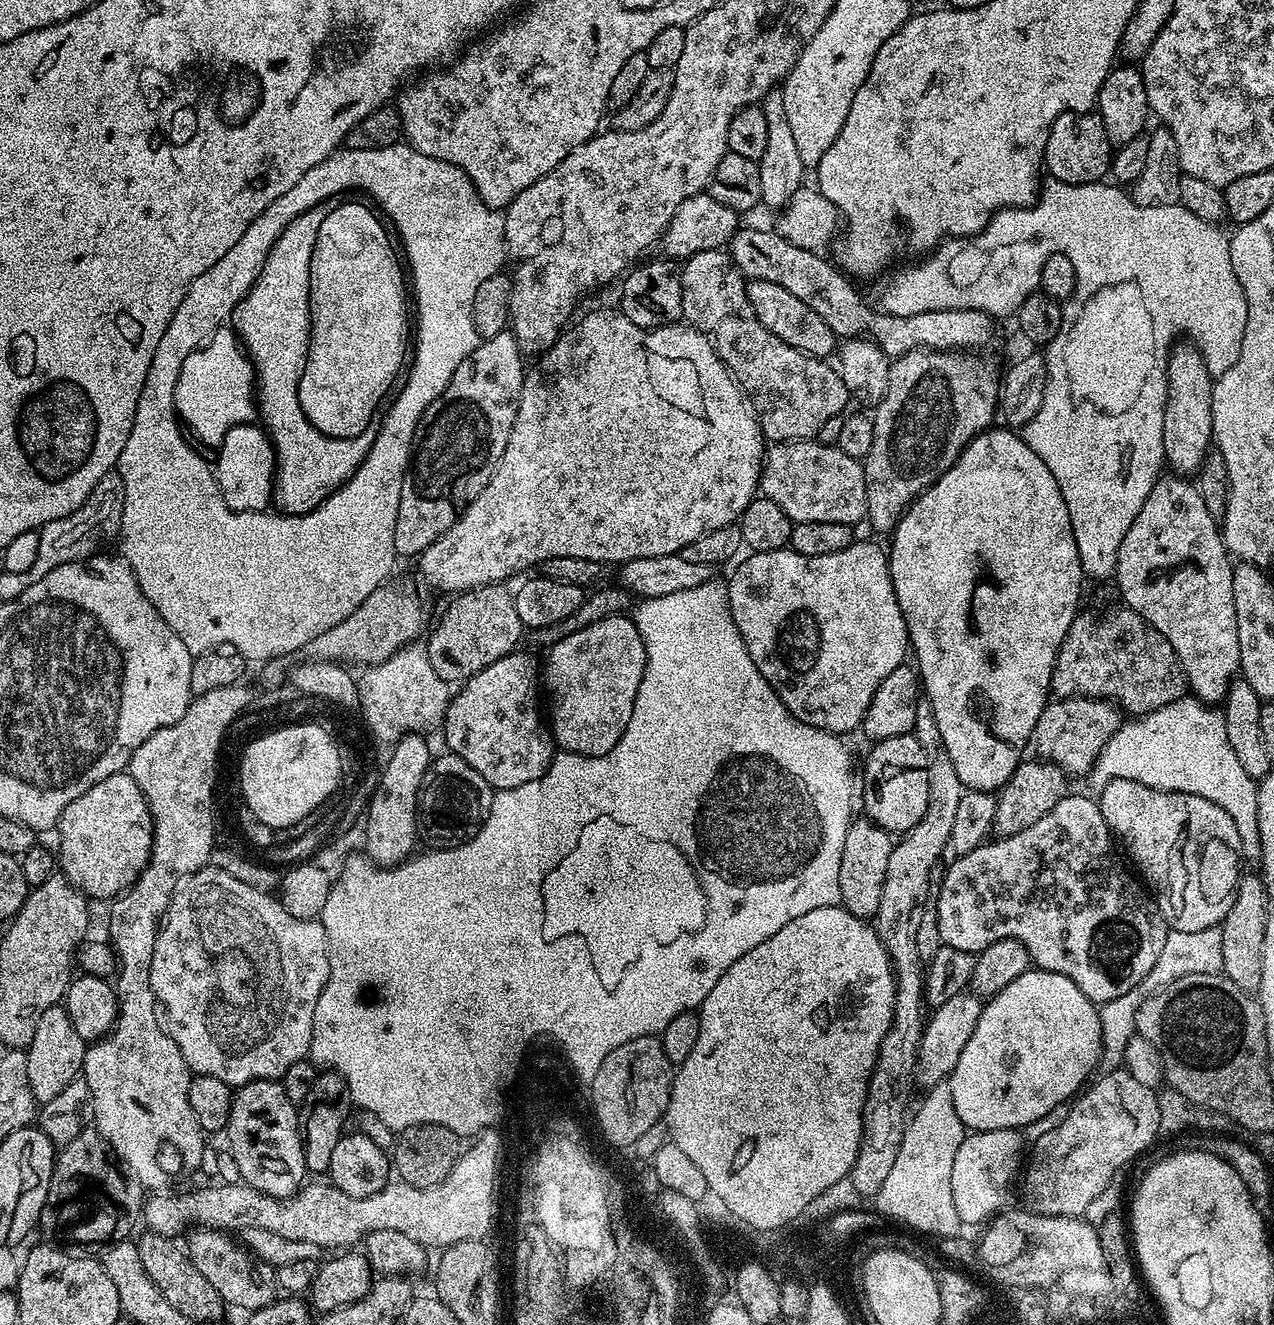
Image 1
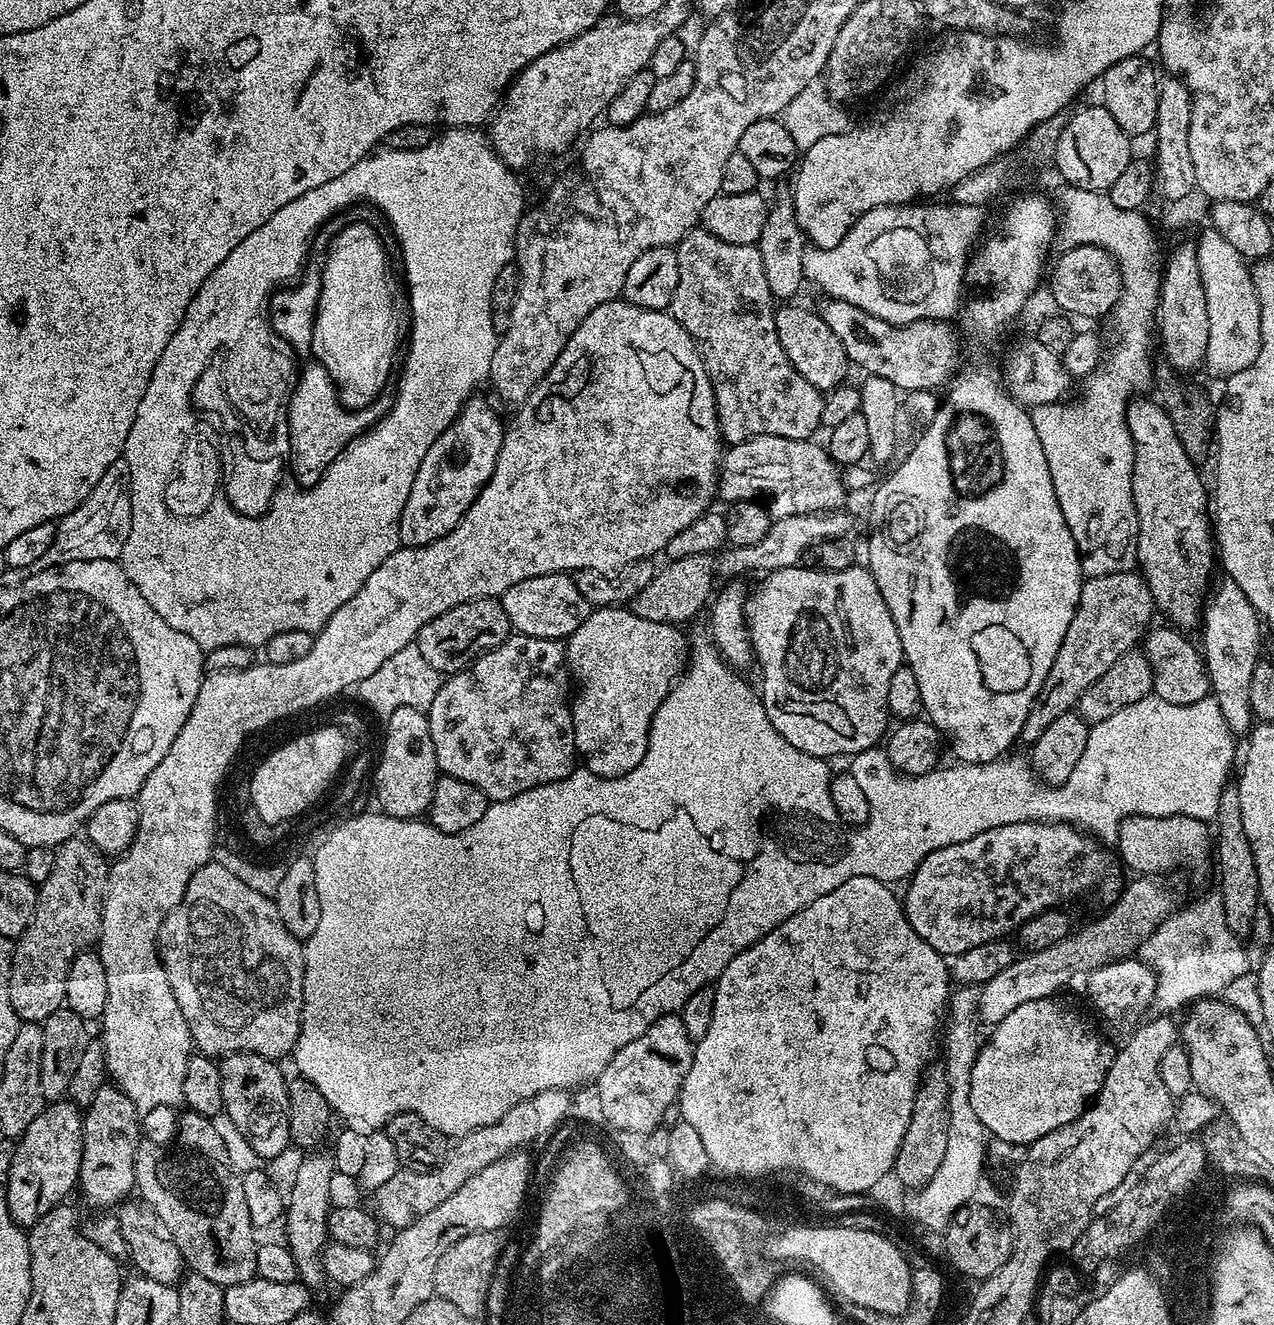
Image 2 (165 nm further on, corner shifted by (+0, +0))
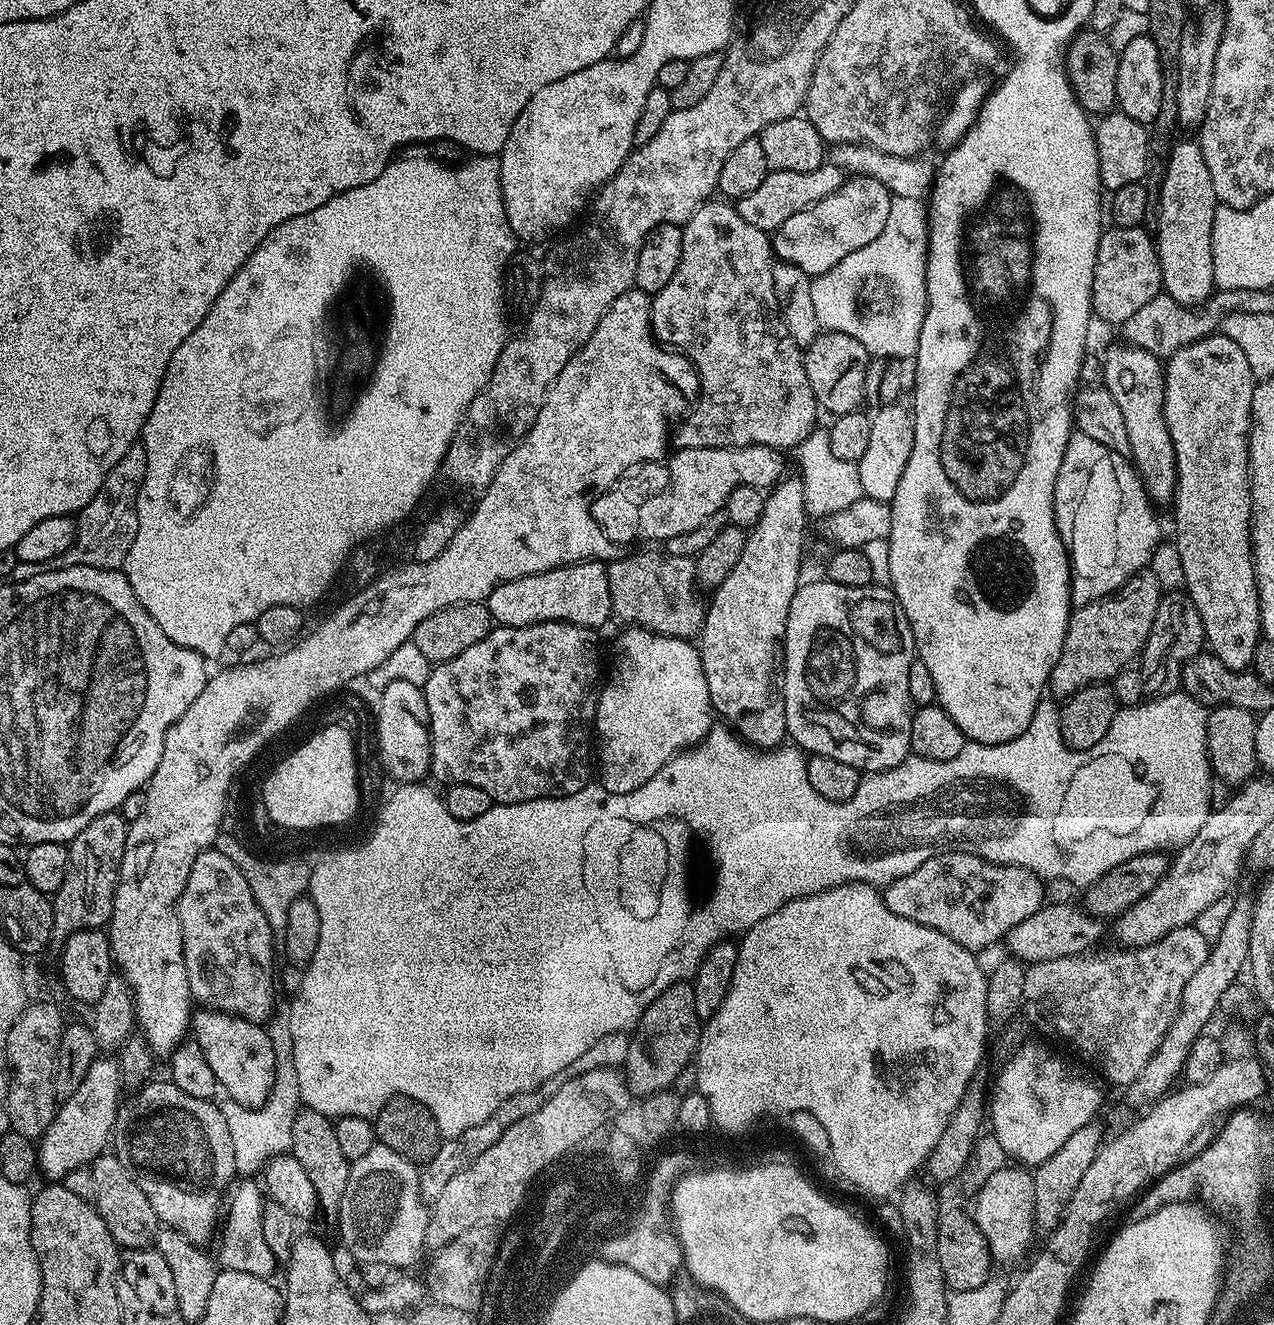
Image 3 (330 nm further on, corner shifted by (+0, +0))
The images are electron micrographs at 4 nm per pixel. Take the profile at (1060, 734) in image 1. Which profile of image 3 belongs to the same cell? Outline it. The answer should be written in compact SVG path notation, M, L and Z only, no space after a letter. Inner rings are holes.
M1165 591L1160 597L1158 614L1154 614L1154 626L1140 651L1138 659L1131 666L1123 668L1114 678L1114 691L1121 705L1143 704L1161 693L1167 694L1179 689L1182 684L1182 665L1199 656L1205 647L1202 618L1188 597L1187 591Z

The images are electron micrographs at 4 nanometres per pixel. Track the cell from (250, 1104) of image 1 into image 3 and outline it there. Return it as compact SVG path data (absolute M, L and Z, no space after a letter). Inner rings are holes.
M201 1007L192 1013L190 1036L202 1046L202 1054L206 1054L210 1070L214 1070L216 1083L228 1098L250 1108L266 1102L274 1084L275 1058L268 1029L263 1023Z

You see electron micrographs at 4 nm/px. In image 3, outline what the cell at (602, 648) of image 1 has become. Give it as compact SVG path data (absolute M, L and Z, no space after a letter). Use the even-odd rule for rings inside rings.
M628 626L623 631L616 644L616 665L612 668L612 677L596 696L594 721L594 736L597 741L600 739L598 783L614 794L626 794L650 782L650 778L654 778L666 762L699 744L714 724L710 686L706 686L699 647L692 640L664 636L659 630L649 630L644 626Z

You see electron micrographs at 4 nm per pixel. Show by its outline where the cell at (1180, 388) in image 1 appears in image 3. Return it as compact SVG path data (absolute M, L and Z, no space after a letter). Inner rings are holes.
M1195 139L1180 140L1171 145L1166 157L1168 165L1160 180L1160 207L1154 224L1156 253L1160 259L1160 278L1163 291L1174 302L1192 310L1208 303L1214 291L1214 258L1212 231L1218 201L1214 182L1202 150Z

